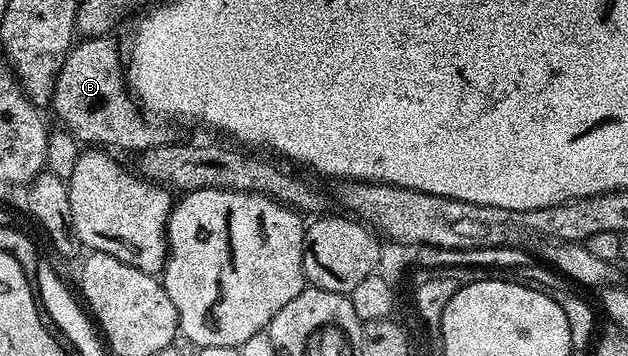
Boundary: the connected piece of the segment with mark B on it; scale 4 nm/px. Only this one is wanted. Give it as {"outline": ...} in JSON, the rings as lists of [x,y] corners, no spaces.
{"outline":[[[108,35],[94,36],[82,39],[74,43],[70,48],[67,58],[57,75],[51,109],[61,119],[60,127],[69,132],[74,139],[85,146],[100,146],[105,150],[117,150],[122,148],[125,152],[136,154],[154,148],[160,144],[170,143],[171,136],[168,136],[161,128],[148,124],[144,120],[142,109],[135,103],[130,89],[127,87],[127,72],[123,67],[123,52],[117,49],[117,44]]]}

